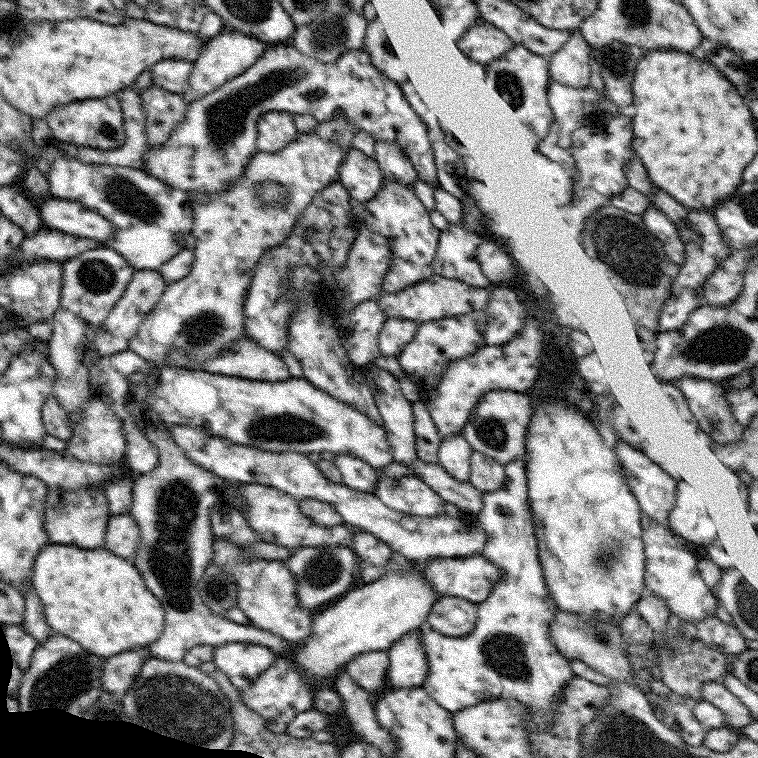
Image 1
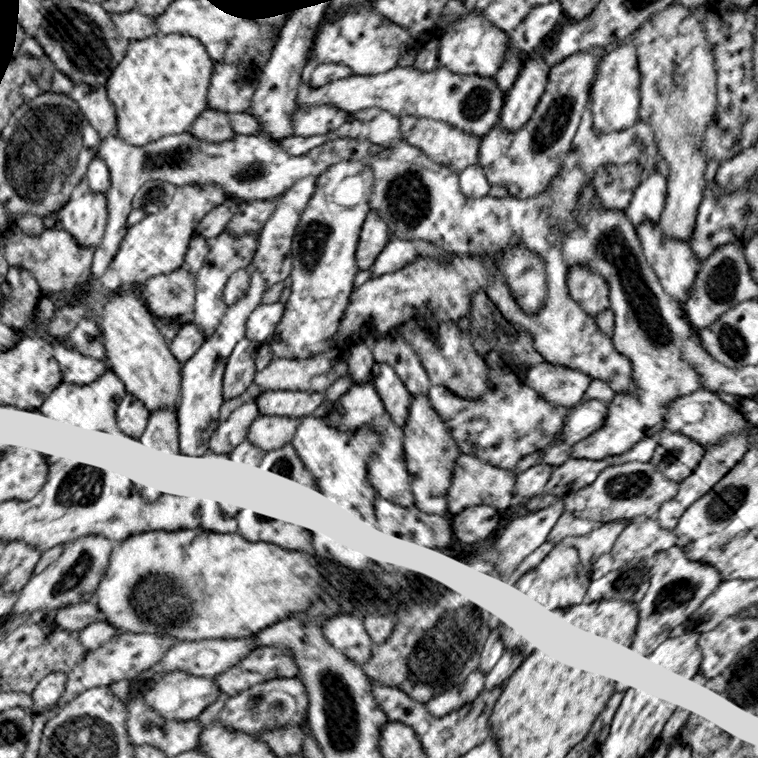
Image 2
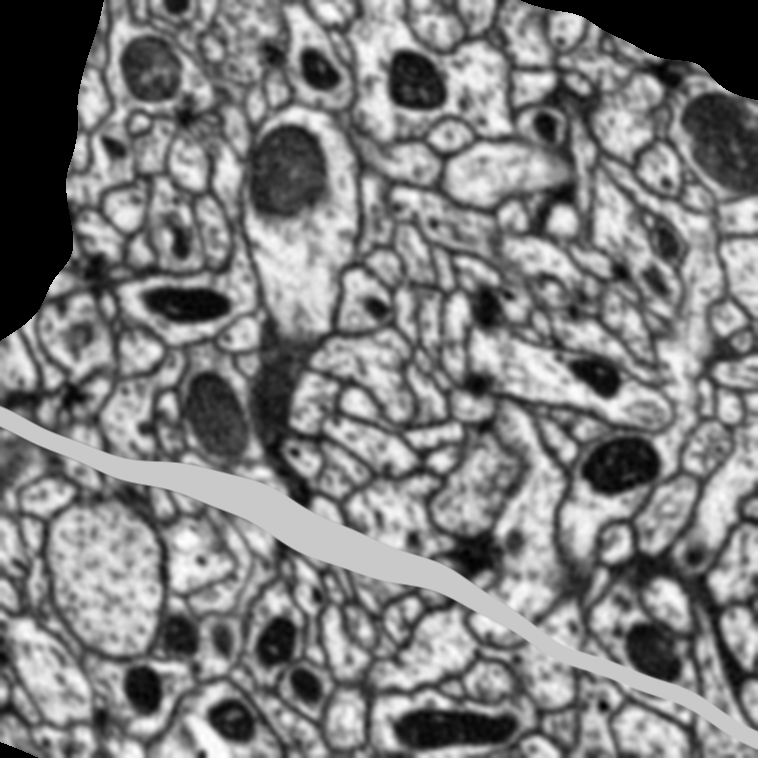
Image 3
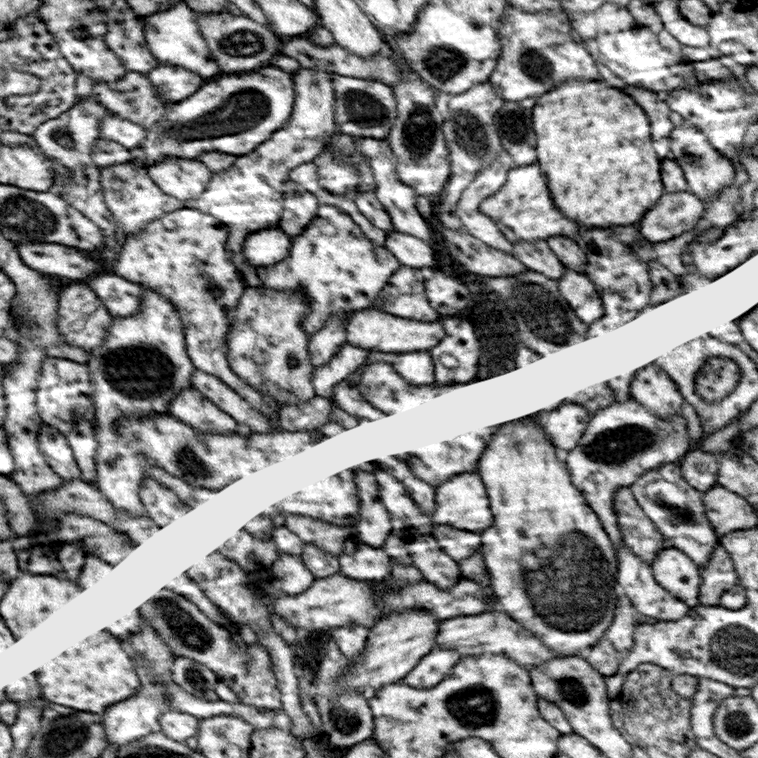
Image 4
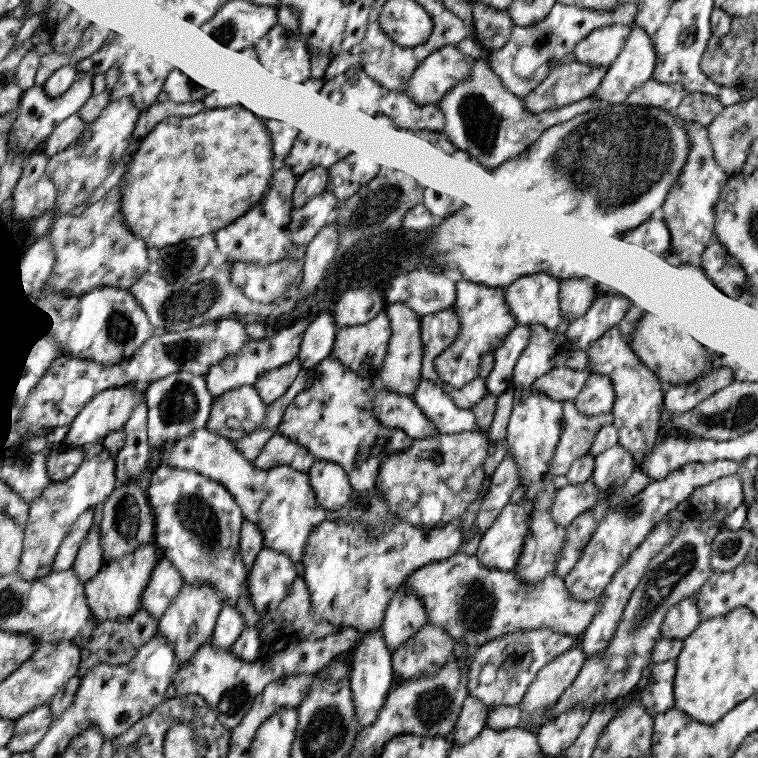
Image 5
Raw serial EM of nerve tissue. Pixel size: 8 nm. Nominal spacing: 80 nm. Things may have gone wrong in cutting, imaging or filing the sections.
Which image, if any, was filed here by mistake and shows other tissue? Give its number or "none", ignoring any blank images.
none

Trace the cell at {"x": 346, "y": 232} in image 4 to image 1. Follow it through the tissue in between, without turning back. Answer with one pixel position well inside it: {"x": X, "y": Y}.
{"x": 397, "y": 214}

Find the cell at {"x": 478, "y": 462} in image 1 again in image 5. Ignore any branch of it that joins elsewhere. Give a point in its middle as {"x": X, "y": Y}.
{"x": 576, "y": 295}

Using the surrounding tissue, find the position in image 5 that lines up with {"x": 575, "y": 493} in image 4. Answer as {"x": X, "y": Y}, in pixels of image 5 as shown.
{"x": 526, "y": 157}

